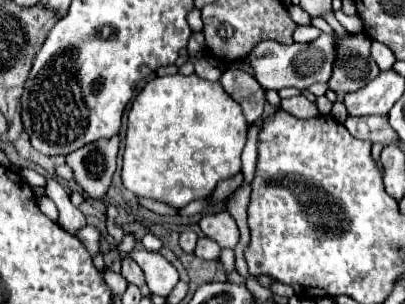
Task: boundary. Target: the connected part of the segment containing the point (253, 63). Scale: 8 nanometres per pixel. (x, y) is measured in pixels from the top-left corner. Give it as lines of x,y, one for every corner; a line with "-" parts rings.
321,34
317,40
309,42
309,44
279,44
279,42
271,42
271,40
263,40
259,42
245,60
237,60
233,64
229,64
227,68
235,68
241,70
245,64
253,68
253,74
257,78
257,82
265,88
265,90
281,90
281,88
299,88
299,90
307,90
311,84
315,82
327,82
331,76
331,66
335,60
335,40
333,36

